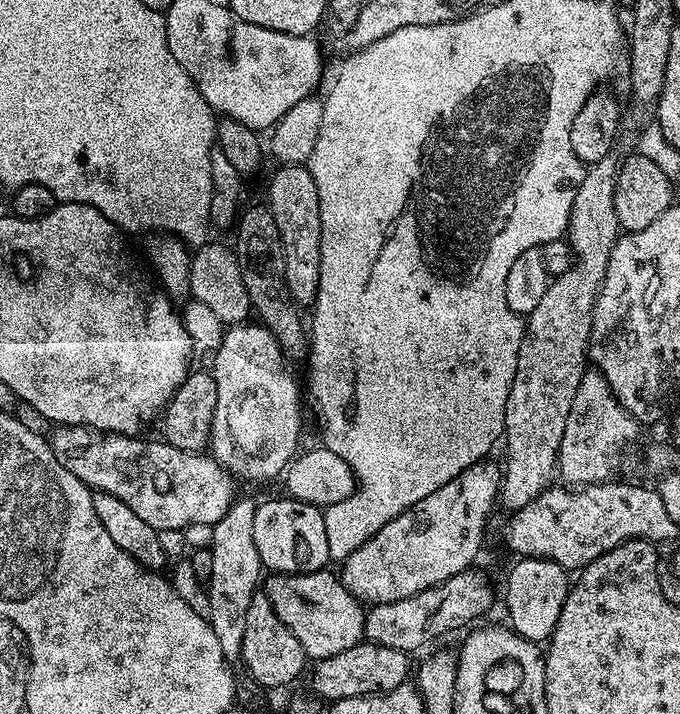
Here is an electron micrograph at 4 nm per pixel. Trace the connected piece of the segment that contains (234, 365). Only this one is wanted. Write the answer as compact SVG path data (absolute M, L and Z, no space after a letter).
M259 322L233 324L225 331L221 345L218 346L211 358L213 360L212 365L210 365L210 371L218 392L218 400L214 402L214 420L212 422L212 439L210 441L210 455L212 459L217 460L237 481L268 480L271 476L279 477L284 469L288 467L289 460L297 455L298 452L296 443L300 440L300 392L302 396L302 384L301 381L300 384L296 381L295 374L288 369L290 367L289 361L286 359L284 351L278 346L276 336L270 334L270 330L266 330L264 325Z

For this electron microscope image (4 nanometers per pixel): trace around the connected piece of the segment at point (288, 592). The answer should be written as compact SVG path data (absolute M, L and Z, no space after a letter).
M328 571L278 572L269 575L262 584L263 592L270 598L270 606L274 606L274 614L278 614L278 618L286 622L286 630L302 642L304 655L312 662L334 658L334 654L342 654L342 650L350 650L350 646L364 640L365 605L346 590L335 571Z

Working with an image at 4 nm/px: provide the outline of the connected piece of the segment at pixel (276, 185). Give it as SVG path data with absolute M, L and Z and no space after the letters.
M286 164L277 169L268 184L266 203L274 214L278 238L282 238L286 286L297 305L311 306L316 303L318 274L322 266L322 214L318 202L318 186L314 186L314 178L303 164Z

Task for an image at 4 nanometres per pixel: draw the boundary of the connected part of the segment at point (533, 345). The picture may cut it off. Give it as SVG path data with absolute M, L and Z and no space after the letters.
M611 154L587 165L578 194L574 194L566 233L576 261L569 272L551 277L542 302L526 318L522 346L518 346L518 366L514 370L510 398L506 398L502 437L502 444L508 447L508 461L502 464L498 504L508 514L534 502L538 494L550 487L558 472L566 418L570 418L578 382L582 382L586 371L594 306L610 262L610 250L622 235L618 214L614 214L614 186L620 161L619 155Z

